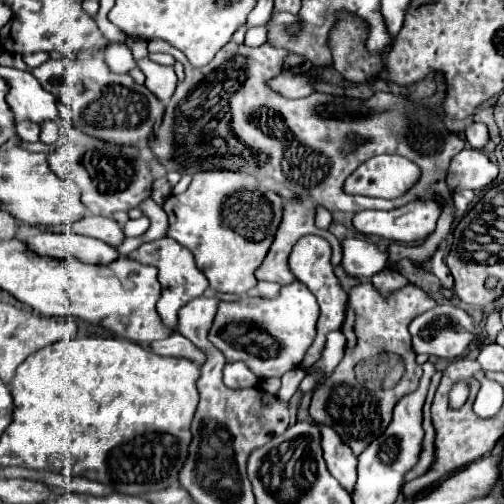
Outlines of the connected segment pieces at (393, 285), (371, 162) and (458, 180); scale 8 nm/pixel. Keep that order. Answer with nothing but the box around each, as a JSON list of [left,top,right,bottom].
[[371,267,409,293],[343,155,419,199],[447,149,499,193]]

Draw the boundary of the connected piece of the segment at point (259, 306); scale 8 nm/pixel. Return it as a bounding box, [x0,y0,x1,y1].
[209,281,319,379]

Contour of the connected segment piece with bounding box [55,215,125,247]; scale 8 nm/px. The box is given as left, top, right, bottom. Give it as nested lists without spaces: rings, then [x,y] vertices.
[[[85,215],[79,221],[75,221],[71,227],[63,225],[55,233],[67,233],[67,231],[73,231],[73,233],[79,233],[79,235],[87,235],[87,237],[95,237],[95,239],[111,245],[111,247],[117,247],[125,239],[123,231],[121,231],[121,225],[115,219],[97,217],[97,215]]]

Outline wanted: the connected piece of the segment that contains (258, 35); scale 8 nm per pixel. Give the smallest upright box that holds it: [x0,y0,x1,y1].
[244,26,267,47]

